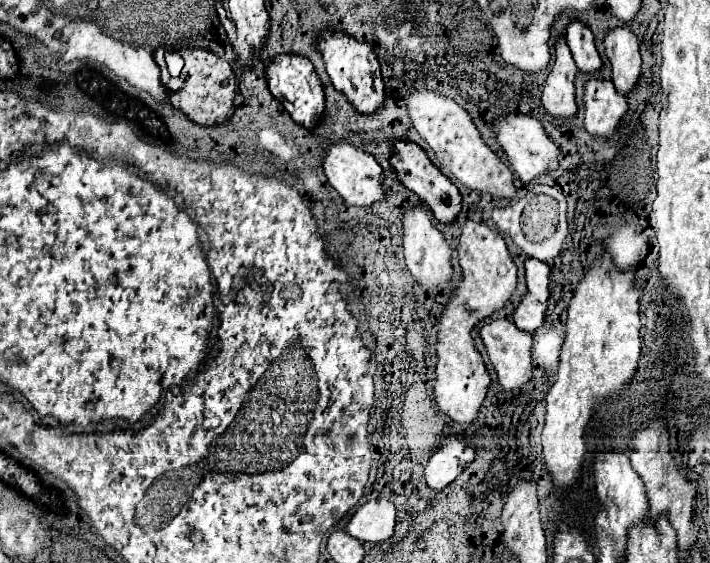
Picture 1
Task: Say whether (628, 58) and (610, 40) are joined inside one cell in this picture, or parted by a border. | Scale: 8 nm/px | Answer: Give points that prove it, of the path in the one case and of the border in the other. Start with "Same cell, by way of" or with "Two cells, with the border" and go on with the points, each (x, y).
Same cell, by way of (620, 40)

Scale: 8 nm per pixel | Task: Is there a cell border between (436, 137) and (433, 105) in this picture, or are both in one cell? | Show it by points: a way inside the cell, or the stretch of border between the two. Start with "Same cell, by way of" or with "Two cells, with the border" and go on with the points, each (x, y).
Same cell, by way of (436, 122)

